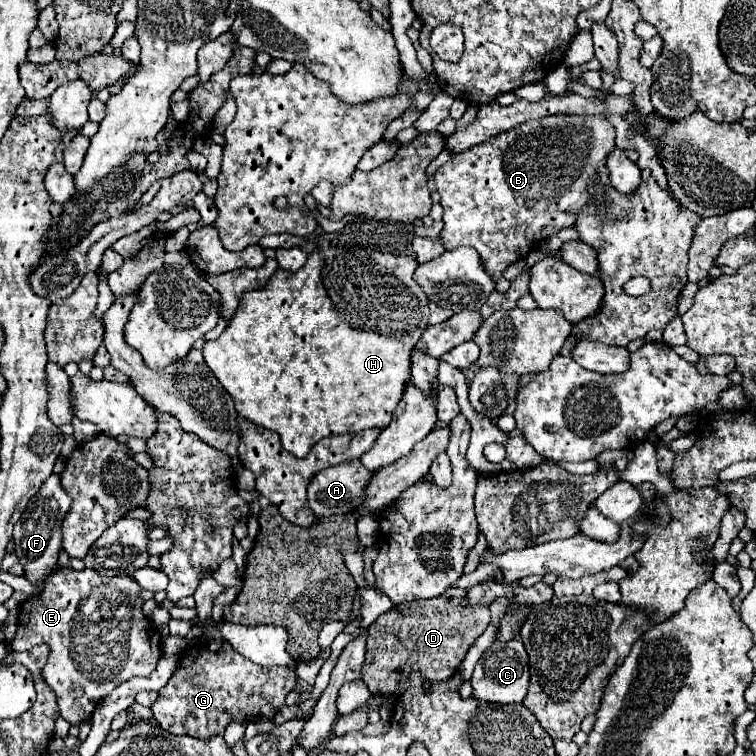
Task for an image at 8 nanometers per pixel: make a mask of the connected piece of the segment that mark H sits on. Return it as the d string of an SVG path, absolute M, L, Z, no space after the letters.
M365 220L365 228L351 230L351 242L349 240L343 242L343 252L331 250L329 258L325 258L323 254L311 254L305 266L299 268L297 272L291 274L285 270L277 270L265 288L245 292L235 316L231 318L229 326L223 330L219 340L205 342L203 346L203 358L207 366L213 370L215 378L221 382L221 386L231 394L237 414L253 424L277 432L283 448L295 454L297 458L303 458L311 450L311 446L317 444L321 438L347 434L347 432L361 432L365 428L381 428L381 430L387 428L391 414L403 396L405 384L411 378L411 350L427 330L429 306L427 306L427 296L413 280L413 272L419 266L419 262L411 254L397 252L397 236L399 236L399 222Z

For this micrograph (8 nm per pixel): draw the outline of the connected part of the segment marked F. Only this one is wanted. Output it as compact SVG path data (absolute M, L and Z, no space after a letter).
M51 474L49 480L35 494L35 498L31 498L31 502L27 504L27 510L23 512L23 518L19 518L19 522L15 524L15 530L13 530L15 554L17 554L19 562L23 564L25 578L31 584L43 582L57 568L59 552L63 550L61 548L61 522L63 522L69 506L71 506L71 498L65 492L65 488L61 486L61 478Z

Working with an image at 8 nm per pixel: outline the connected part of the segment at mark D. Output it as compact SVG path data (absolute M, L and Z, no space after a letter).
M447 588L439 598L403 602L403 606L393 606L369 626L363 682L371 694L403 694L409 674L415 670L431 682L449 680L457 672L469 648L491 622L487 606L461 606L465 594L465 590Z

